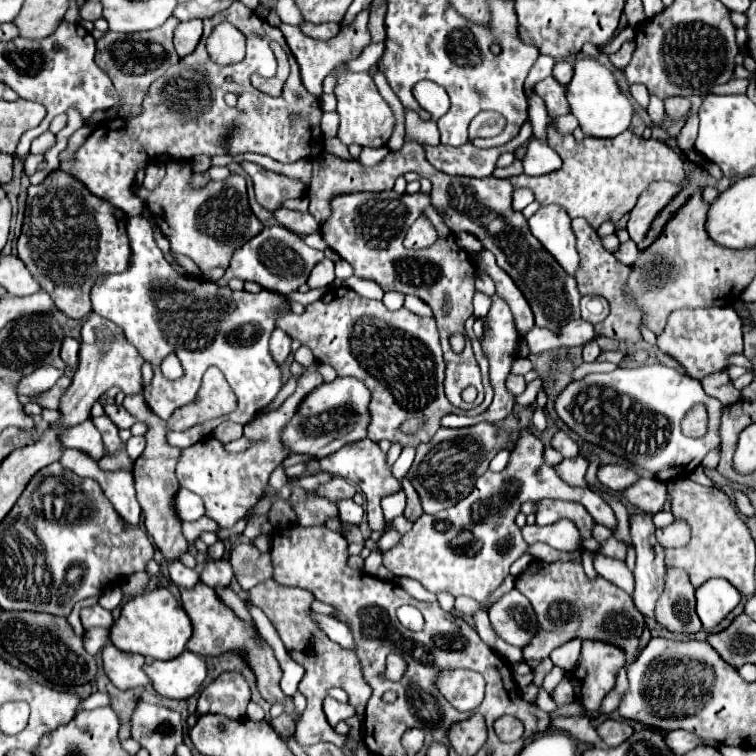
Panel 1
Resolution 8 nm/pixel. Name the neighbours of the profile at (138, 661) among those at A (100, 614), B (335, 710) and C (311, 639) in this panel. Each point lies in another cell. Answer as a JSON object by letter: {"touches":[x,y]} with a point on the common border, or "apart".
{"A":"apart","B":"apart","C":"apart"}

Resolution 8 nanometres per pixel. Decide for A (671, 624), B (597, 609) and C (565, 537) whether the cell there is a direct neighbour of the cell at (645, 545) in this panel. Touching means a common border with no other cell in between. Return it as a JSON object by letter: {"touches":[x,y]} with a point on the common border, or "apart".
{"A":{"touches":[661,593]},"B":{"touches":[637,607]},"C":"apart"}

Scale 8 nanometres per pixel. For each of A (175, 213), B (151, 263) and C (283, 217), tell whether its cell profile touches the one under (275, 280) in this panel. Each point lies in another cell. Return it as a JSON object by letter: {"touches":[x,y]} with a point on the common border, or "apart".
{"A":{"touches":[241,245]},"B":{"touches":[279,293]},"C":{"touches":[290,230]}}

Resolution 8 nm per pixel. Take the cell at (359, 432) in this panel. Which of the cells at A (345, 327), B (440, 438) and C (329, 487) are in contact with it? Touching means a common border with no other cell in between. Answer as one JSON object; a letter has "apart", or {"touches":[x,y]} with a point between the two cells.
{"A":{"touches":[370,398]},"B":"apart","C":"apart"}

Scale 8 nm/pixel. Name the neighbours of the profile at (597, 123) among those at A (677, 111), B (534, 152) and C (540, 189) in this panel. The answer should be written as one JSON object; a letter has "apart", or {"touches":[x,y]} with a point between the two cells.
{"A":"apart","B":"apart","C":{"touches":[607,137]}}

